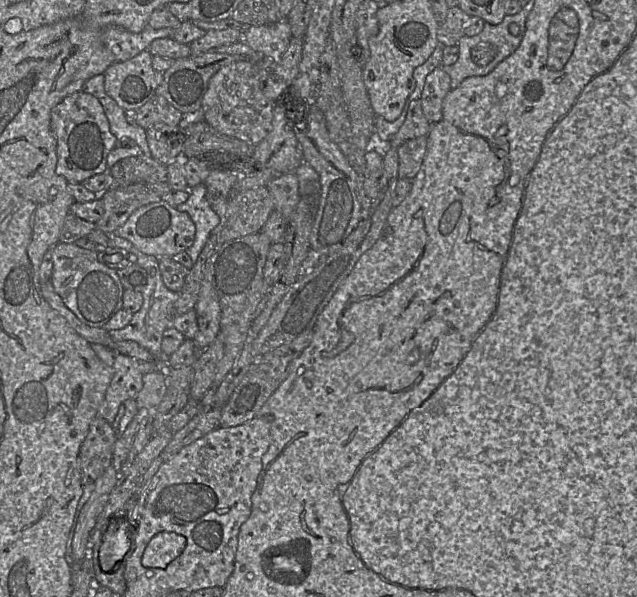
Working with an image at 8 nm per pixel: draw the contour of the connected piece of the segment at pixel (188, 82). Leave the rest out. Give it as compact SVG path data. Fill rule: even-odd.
M206 52L177 59L163 73L163 81L157 87L155 94L164 97L171 105L177 108L184 115L185 122L202 121L202 101L211 77L220 68L239 60L244 59L241 56L215 52Z

